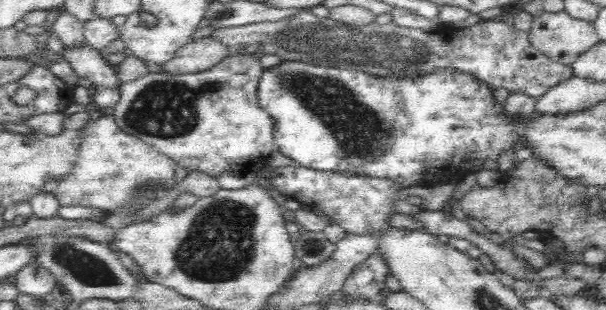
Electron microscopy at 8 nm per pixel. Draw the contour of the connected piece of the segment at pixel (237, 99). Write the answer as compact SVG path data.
M260 47L250 56L234 55L233 57L226 57L208 70L204 72L197 72L185 75L166 75L166 73L158 73L152 71L146 76L140 77L139 80L134 80L130 83L122 83L120 86L121 100L118 106L114 108L114 119L116 126L122 131L128 133L128 135L137 136L140 140L148 142L148 144L154 146L160 153L168 156L183 173L189 172L204 172L210 176L217 177L222 174L224 170L230 170L230 164L244 164L244 162L252 162L252 160L267 161L268 156L274 151L273 136L274 128L271 117L261 110L258 106L257 93L260 74L262 74L263 68L260 67L258 59L263 55L266 55L265 49Z

